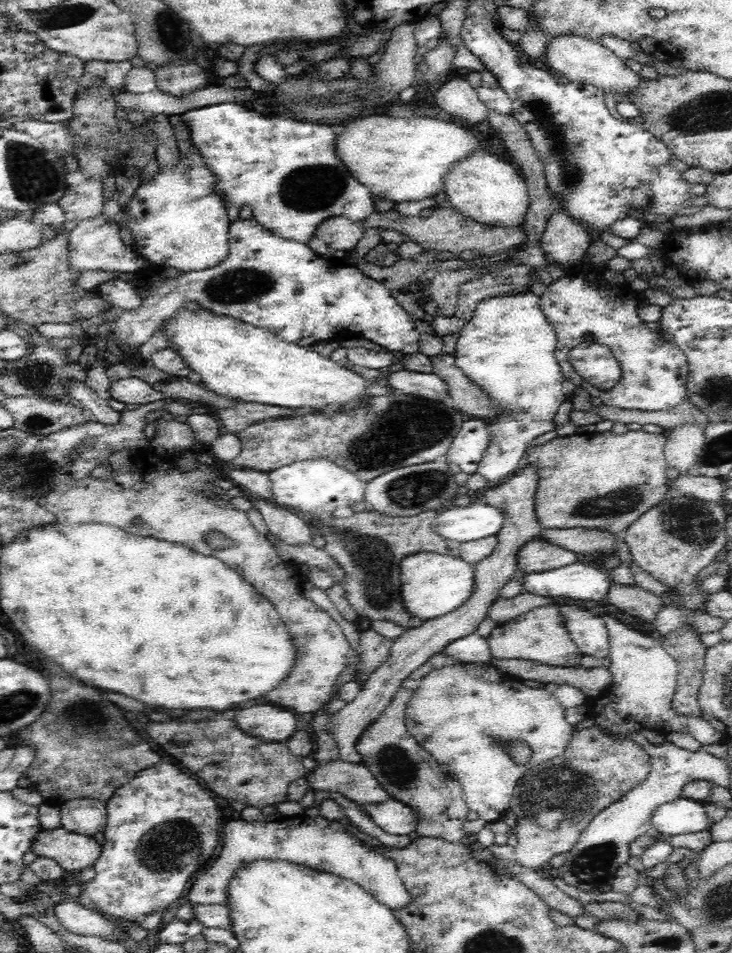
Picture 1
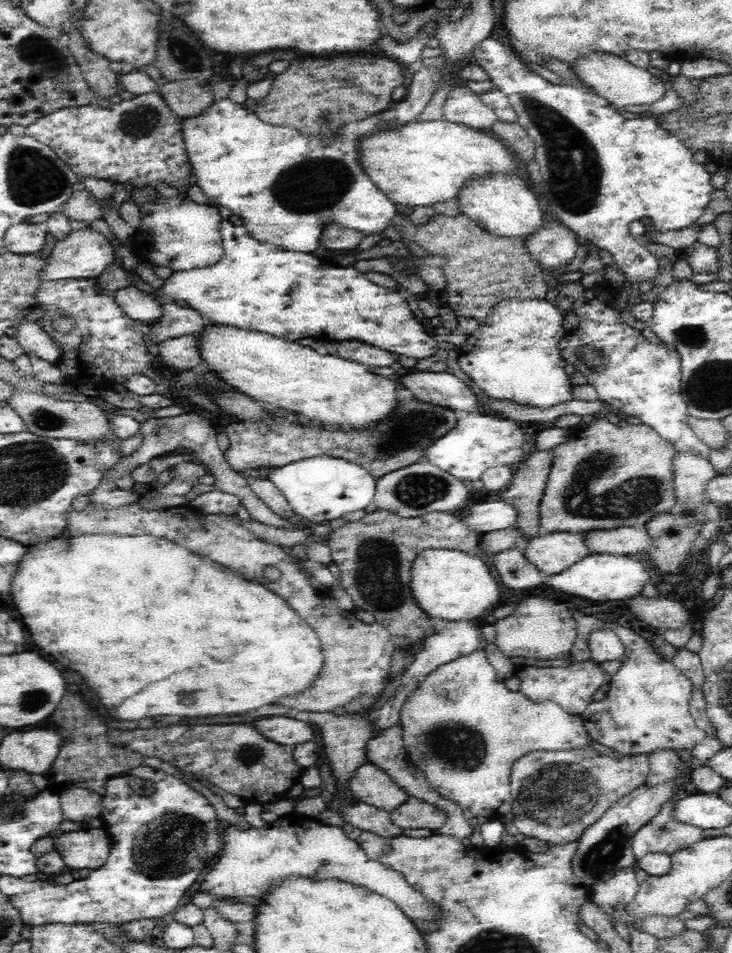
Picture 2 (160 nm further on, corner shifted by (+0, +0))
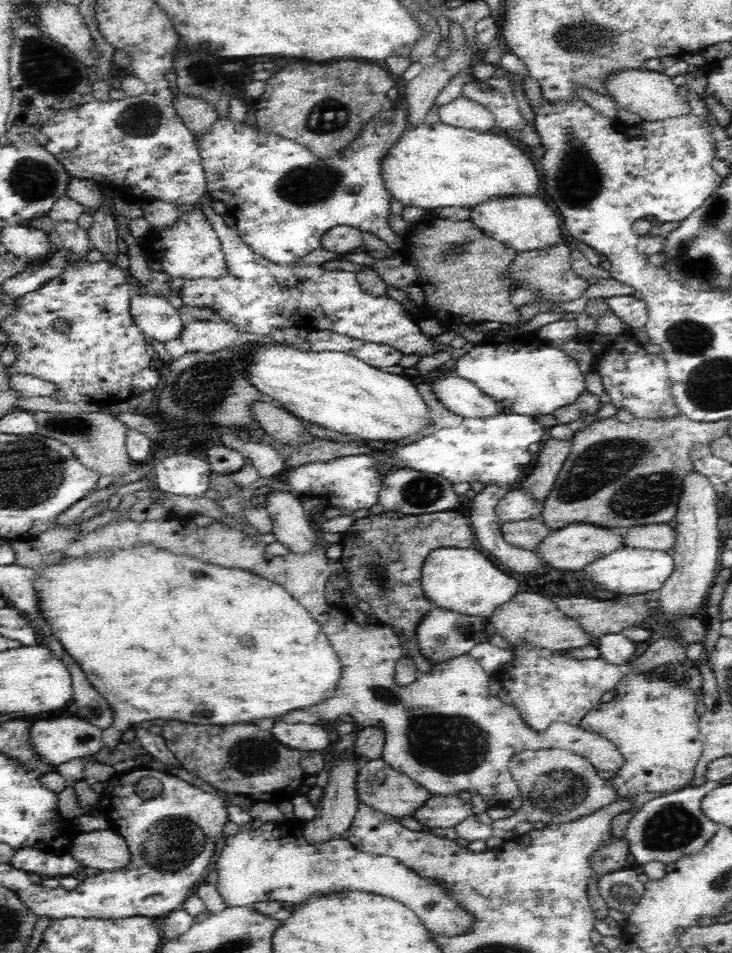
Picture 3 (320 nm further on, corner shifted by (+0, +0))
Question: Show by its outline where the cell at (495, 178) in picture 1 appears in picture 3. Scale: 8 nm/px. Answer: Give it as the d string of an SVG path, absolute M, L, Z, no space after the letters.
M514 193L487 198L471 208L470 219L484 234L519 250L548 249L562 241L560 220L554 208L541 195Z

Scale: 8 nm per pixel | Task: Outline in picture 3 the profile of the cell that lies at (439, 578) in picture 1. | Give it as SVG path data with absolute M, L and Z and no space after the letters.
M452 547L437 548L424 559L420 585L423 596L435 608L487 620L501 604L508 602L518 593L520 582L498 569L480 551L474 548Z

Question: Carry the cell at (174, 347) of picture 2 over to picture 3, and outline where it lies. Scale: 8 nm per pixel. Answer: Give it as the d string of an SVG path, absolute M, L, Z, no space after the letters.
M222 319L204 320L184 324L176 339L188 354L212 354L232 346L238 333L237 328L226 324Z

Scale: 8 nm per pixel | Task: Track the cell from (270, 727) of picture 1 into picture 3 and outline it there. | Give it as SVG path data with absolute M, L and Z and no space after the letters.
M276 722L272 736L292 749L302 751L323 750L330 744L326 730L318 724Z

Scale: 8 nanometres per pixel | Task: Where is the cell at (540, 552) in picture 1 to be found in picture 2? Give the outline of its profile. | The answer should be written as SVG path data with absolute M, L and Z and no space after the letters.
M553 532L550 534L538 534L531 538L523 550L526 560L533 564L540 572L548 575L555 575L558 572L566 570L571 564L582 560L582 557L588 556L591 552L583 543L580 532Z

